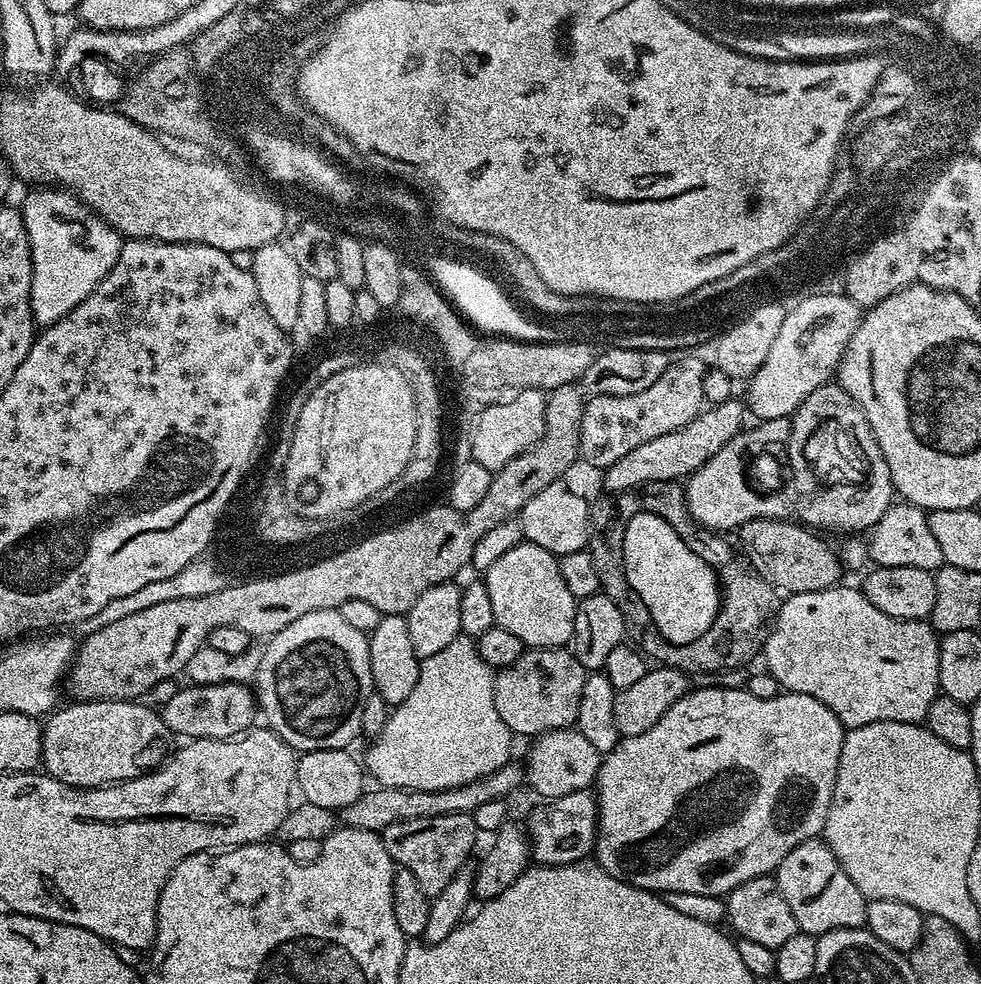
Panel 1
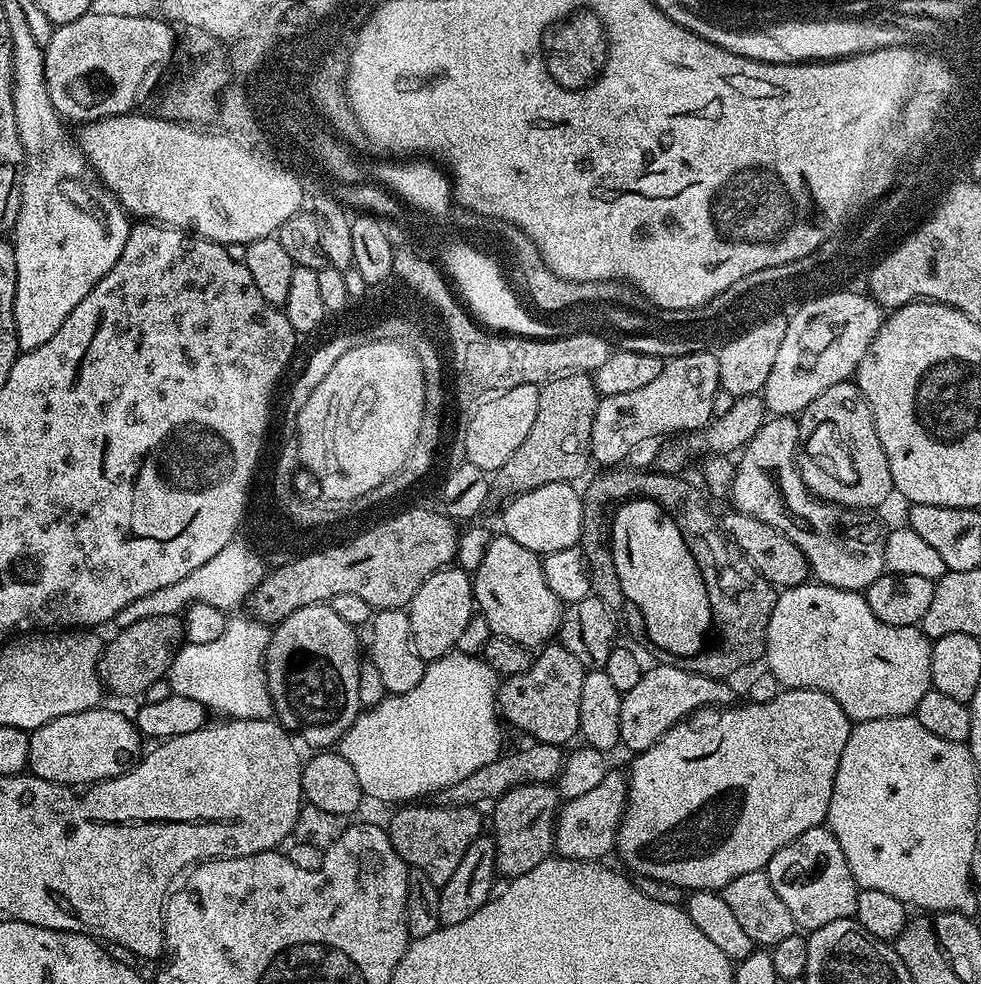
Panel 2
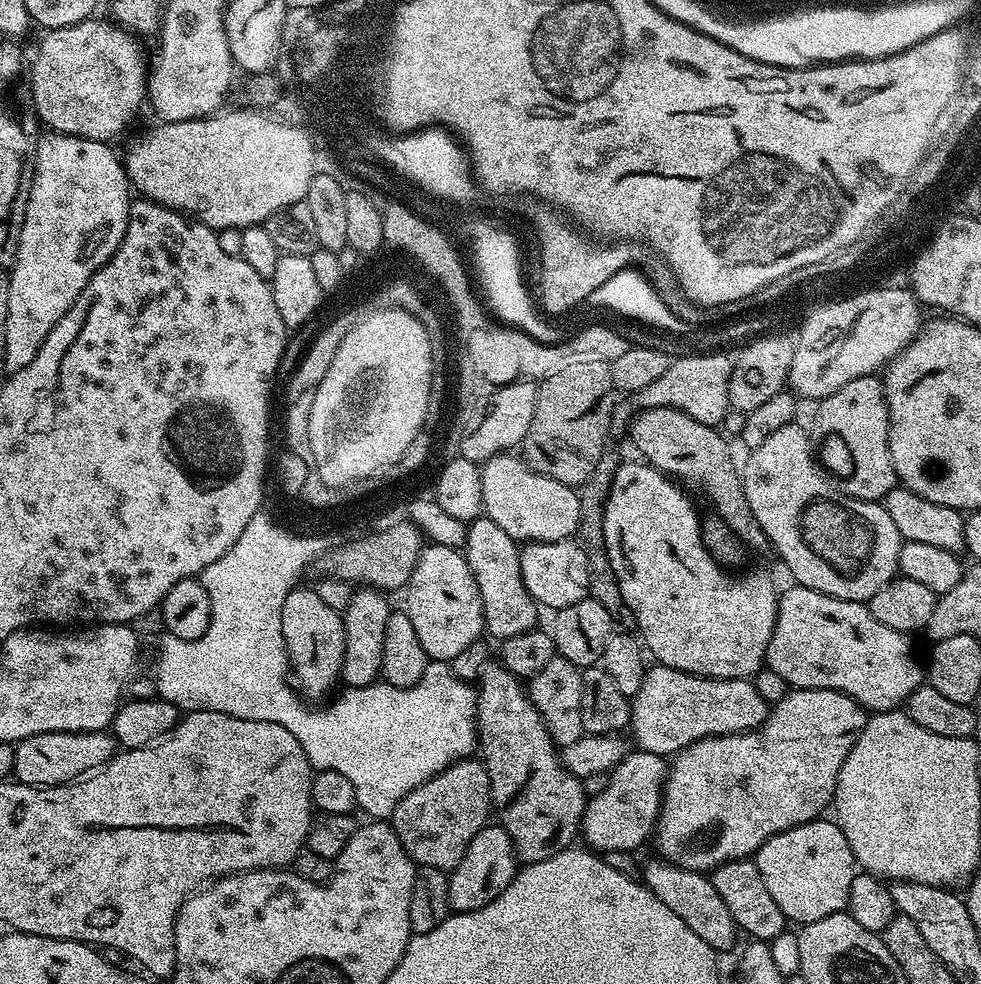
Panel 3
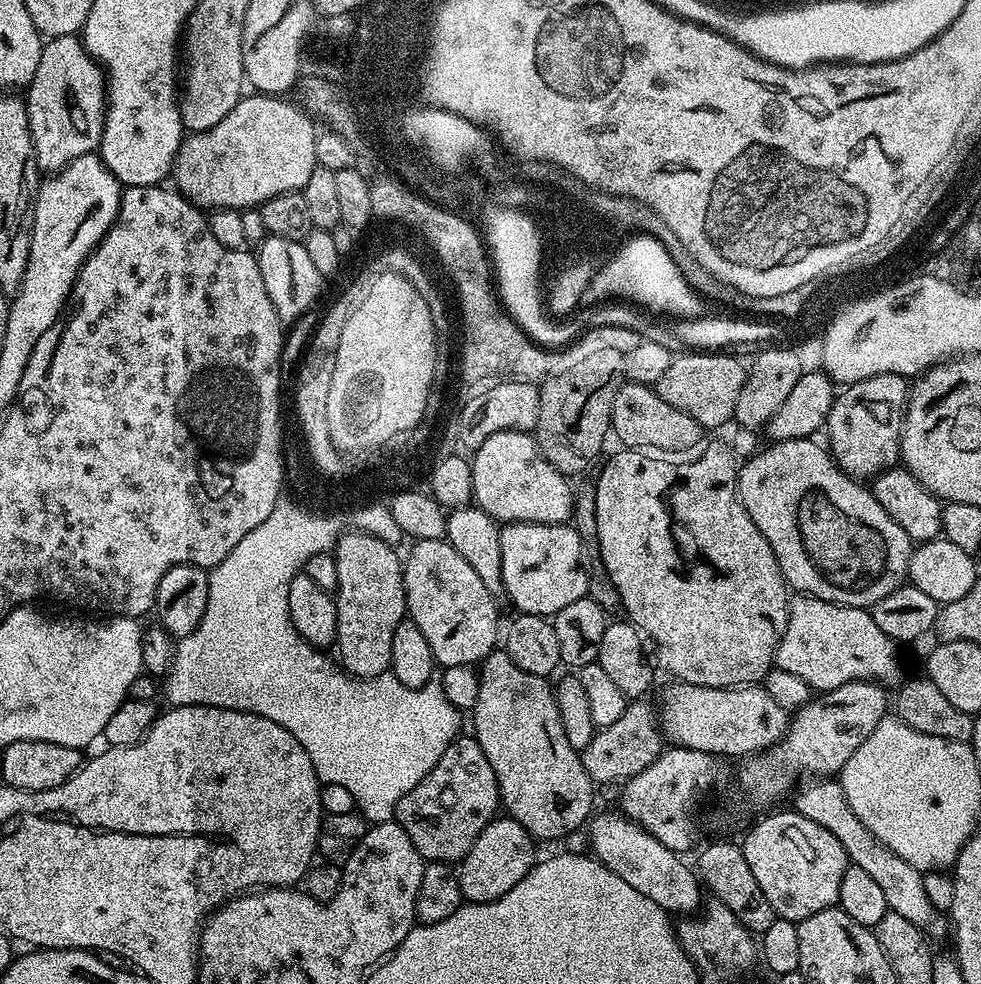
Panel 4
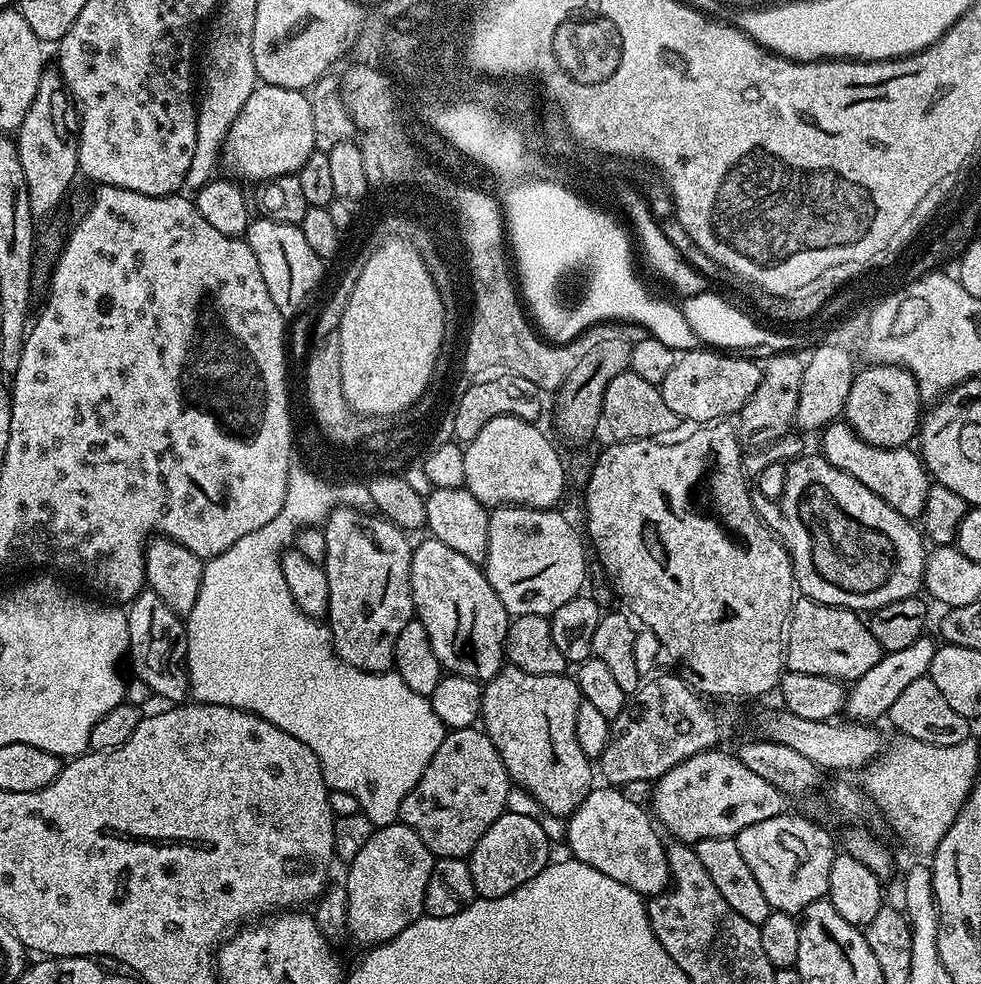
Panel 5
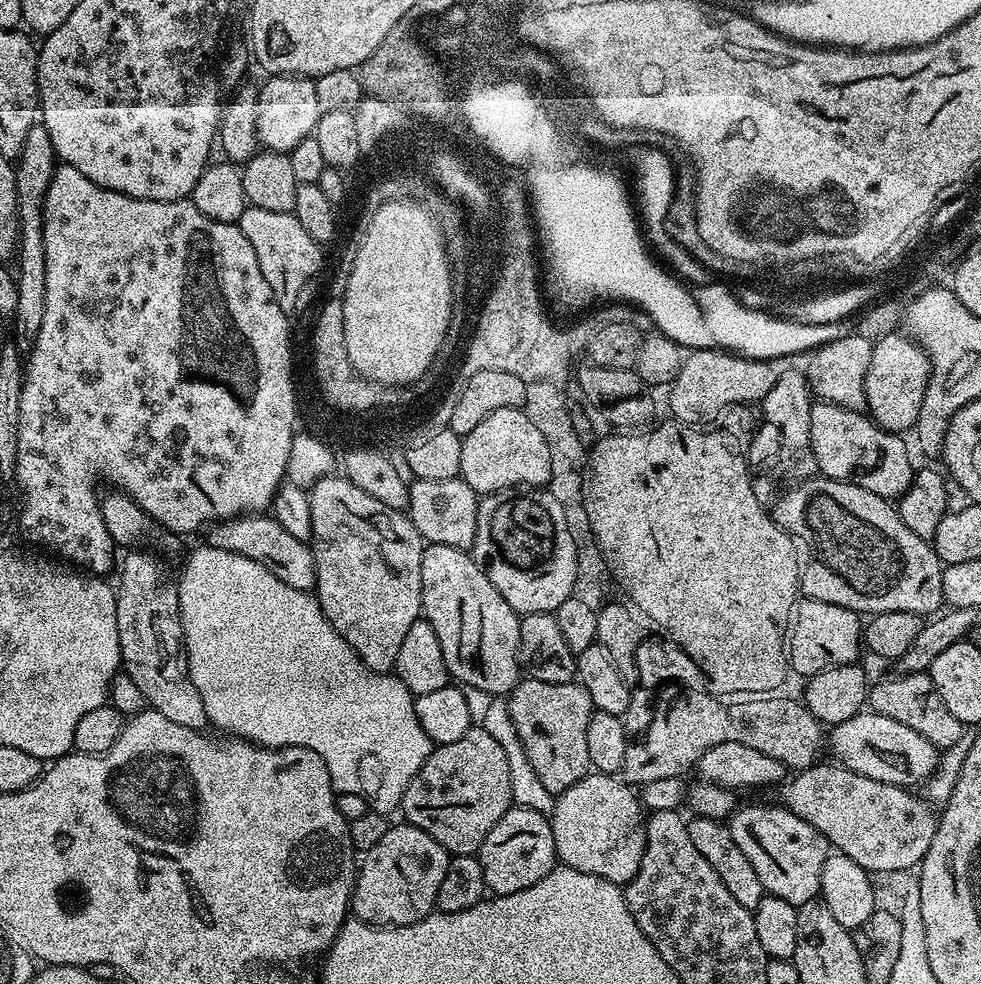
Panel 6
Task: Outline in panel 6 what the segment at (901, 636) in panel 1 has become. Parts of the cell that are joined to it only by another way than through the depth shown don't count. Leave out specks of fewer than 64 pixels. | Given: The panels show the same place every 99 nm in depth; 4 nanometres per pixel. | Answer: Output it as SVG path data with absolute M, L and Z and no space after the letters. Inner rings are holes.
M807 598L797 599L790 617L790 631L786 637L786 651L791 671L809 678L831 665L850 664L862 652L862 620L857 613L830 602Z

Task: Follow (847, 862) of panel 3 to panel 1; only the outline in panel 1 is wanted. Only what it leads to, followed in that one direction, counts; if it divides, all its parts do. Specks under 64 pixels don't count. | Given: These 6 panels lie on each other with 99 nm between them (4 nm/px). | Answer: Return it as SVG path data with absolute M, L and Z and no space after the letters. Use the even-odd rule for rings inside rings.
M823 839L807 840L794 846L794 850L790 850L777 866L774 879L782 898L786 898L786 906L790 906L790 914L794 914L799 931L817 937L830 930L865 927L868 901L862 890L850 882L850 874L842 870L838 858L834 858Z

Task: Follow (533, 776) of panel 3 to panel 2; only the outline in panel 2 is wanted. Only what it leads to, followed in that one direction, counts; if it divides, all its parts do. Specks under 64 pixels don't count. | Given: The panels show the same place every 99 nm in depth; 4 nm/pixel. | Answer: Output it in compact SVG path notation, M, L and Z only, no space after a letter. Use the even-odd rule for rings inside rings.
M551 783L523 784L511 788L491 805L492 829L490 835L496 841L496 870L501 877L511 878L534 870L538 862L553 855L556 843L556 814L562 807L562 797Z

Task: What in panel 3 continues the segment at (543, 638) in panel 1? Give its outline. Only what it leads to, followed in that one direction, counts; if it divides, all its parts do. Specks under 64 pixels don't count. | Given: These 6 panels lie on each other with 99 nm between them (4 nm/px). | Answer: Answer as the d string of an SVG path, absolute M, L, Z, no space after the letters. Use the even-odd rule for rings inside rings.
M481 515L467 525L468 537L464 540L463 553L472 573L476 575L478 590L482 594L484 626L487 635L495 638L513 636L537 627L538 605L526 590L520 573L520 548L517 541L502 530L488 516Z

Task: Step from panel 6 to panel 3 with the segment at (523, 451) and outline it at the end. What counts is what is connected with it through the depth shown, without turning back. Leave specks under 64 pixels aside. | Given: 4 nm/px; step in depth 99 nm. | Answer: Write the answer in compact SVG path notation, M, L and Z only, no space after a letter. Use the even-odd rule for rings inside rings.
M516 454L484 461L482 478L483 515L502 526L517 542L558 542L577 535L580 527L580 498L577 489L567 488L554 478L532 471Z

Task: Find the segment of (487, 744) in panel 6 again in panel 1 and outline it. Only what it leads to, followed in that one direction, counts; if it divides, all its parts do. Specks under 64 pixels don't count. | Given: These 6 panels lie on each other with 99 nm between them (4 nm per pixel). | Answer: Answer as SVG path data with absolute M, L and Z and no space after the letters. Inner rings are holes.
M469 813L462 814L442 814L438 818L410 818L406 822L394 822L394 826L386 826L382 834L382 839L386 850L390 854L392 863L410 870L414 878L418 878L418 886L429 898L442 894L442 890L458 874L458 870L463 864L469 863L468 855L472 852L472 847L476 844L476 824Z

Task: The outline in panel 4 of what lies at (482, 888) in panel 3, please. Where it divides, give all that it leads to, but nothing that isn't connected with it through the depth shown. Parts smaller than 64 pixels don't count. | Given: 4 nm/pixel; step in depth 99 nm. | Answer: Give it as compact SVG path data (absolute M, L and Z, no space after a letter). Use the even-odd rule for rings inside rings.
M497 818L490 821L458 864L460 889L465 901L485 904L502 898L502 894L510 894L510 890L514 890L514 886L518 886L537 863L535 847L532 835L517 820Z

